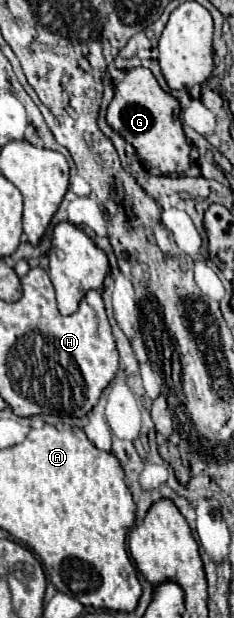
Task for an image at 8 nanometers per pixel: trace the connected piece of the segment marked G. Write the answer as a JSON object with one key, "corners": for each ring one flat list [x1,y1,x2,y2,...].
{"corners":[[137,67,129,69,125,79,115,87,115,97,107,109,107,121,127,143,135,147,141,161,159,169,163,175,181,175,191,167,191,145,187,143,183,125,175,111,179,111,179,101,159,87,149,69]]}

